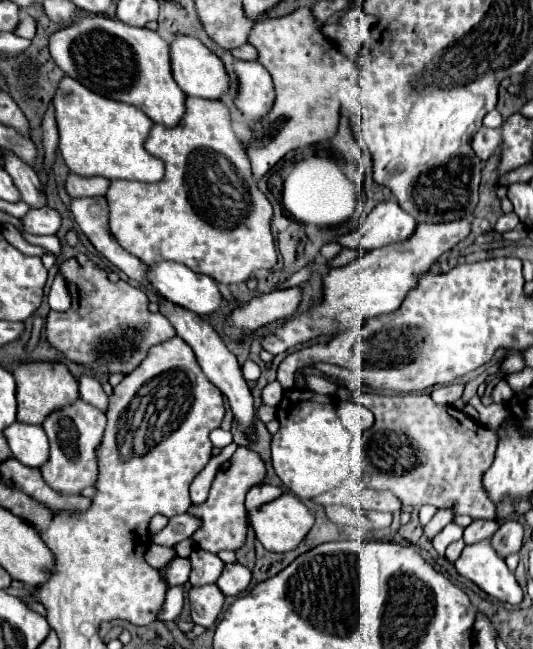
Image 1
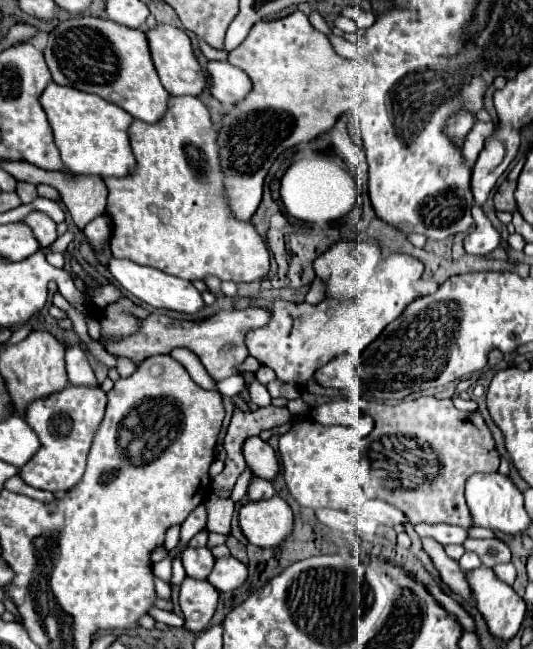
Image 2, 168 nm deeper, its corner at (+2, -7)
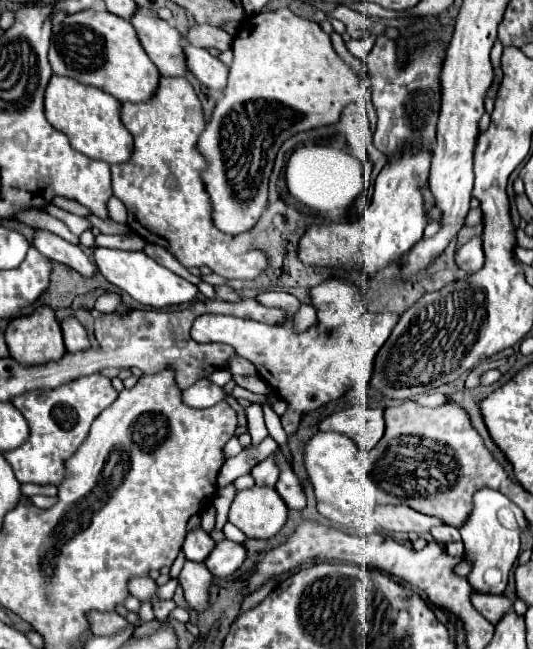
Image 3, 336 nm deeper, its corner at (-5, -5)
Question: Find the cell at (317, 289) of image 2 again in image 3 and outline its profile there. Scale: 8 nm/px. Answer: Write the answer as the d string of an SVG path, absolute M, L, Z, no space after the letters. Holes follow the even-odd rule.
M301 305L299 313L295 315L295 329L297 331L303 331L307 329L309 325L313 325L317 321L317 311L313 305Z

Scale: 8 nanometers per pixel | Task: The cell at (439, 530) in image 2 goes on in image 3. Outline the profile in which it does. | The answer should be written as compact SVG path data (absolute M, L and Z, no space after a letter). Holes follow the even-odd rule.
M439 525L439 527L433 527L431 531L431 537L439 543L451 543L451 541L461 541L461 535L459 535L459 529L457 527L451 527L451 525Z

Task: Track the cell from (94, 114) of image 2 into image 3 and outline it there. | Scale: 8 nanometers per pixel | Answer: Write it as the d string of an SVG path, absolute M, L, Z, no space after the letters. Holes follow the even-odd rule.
M53 75L45 91L45 115L55 129L61 129L67 135L75 151L91 159L119 165L127 163L133 153L133 137L121 121L121 103L105 91L85 87L69 77Z

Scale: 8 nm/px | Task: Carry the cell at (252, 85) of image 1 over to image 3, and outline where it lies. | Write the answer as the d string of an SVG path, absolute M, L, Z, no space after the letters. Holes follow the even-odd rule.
M185 45L185 55L187 55L187 67L195 77L207 85L213 93L221 93L227 85L229 77L229 67L217 57L213 57L207 49L199 49L193 45Z

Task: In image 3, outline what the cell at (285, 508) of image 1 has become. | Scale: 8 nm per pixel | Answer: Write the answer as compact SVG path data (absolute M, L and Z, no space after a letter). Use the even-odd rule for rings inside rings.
M271 487L239 491L229 509L229 521L249 539L269 539L287 523L287 505Z

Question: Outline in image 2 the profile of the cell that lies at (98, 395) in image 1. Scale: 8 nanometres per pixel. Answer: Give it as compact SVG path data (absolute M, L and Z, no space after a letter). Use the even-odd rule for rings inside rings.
M80 345L66 349L66 371L72 385L96 385L96 377L88 365L88 353Z

